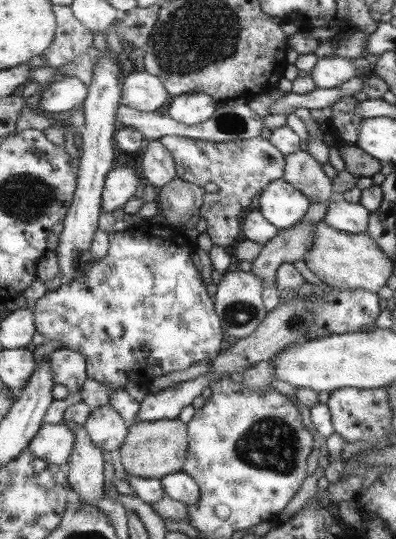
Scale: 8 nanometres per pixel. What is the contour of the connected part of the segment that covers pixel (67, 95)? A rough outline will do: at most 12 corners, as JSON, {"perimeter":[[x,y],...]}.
{"perimeter":[[76,77],[50,84],[40,108],[66,112],[81,104],[87,87]]}

